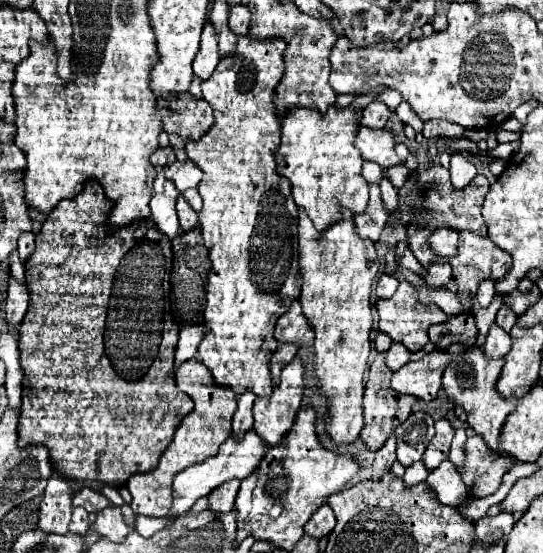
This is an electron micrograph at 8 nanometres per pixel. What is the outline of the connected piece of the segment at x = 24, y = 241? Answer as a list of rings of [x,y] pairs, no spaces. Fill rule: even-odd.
[[[23,233],[23,235],[19,237],[19,259],[21,259],[23,265],[25,265],[27,259],[31,257],[33,249],[35,249],[35,235],[33,235],[33,233]]]

